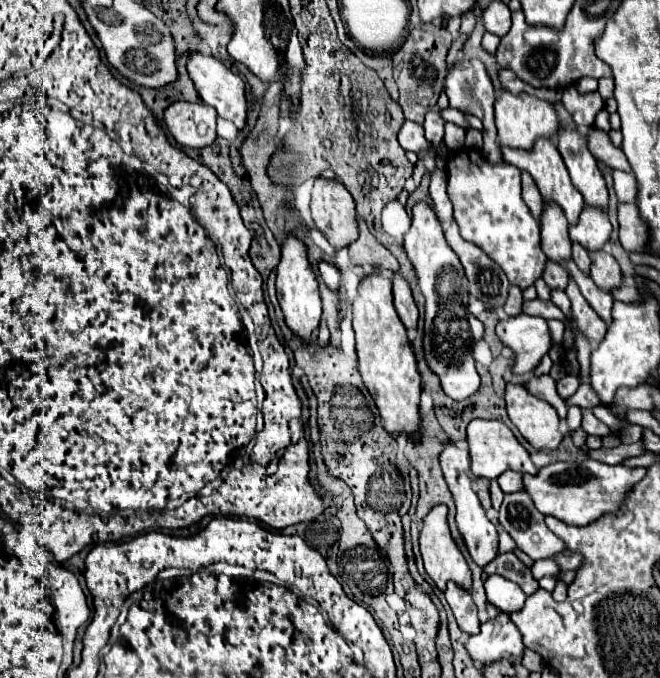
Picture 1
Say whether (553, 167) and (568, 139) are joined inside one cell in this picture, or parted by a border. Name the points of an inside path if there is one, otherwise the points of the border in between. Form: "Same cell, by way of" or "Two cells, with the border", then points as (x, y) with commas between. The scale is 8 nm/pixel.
Two cells, with the border (557, 145), (563, 162), (569, 171), (571, 182), (581, 193), (586, 205)

